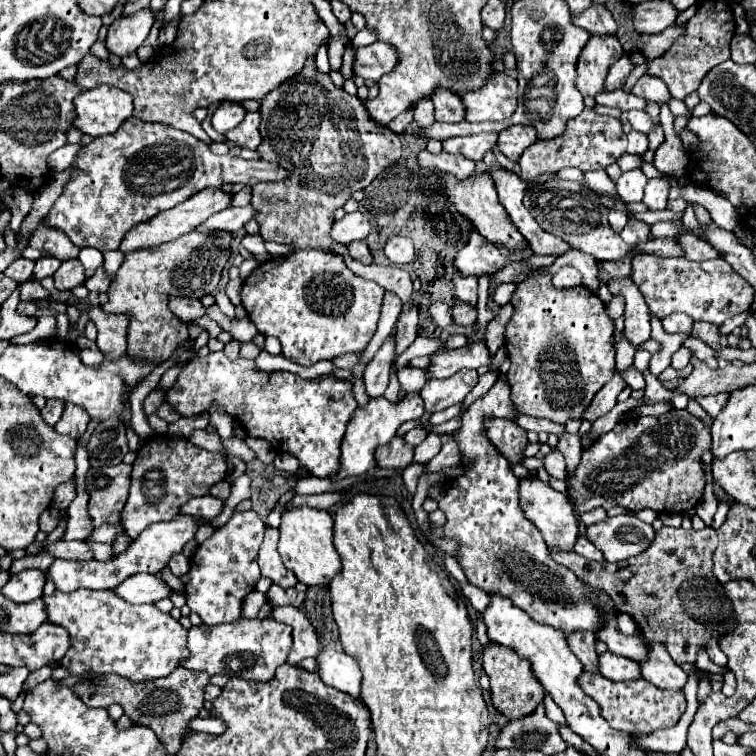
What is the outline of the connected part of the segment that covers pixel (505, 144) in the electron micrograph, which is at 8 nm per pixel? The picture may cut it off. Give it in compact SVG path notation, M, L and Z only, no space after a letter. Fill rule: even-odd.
M512 125L498 137L498 149L510 159L518 161L526 147L536 143L536 129L530 125Z

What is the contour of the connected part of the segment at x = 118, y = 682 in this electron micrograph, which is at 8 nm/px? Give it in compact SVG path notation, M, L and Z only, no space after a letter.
M184 667L174 669L168 677L150 679L134 683L132 679L124 679L120 675L100 675L88 681L80 681L72 687L74 695L82 699L88 707L108 707L112 703L122 705L124 715L130 717L134 725L150 727L156 737L164 743L170 755L176 755L182 747L184 731L190 731L190 721L198 717L198 711L204 707L204 687L208 685L210 675L202 671L188 671Z

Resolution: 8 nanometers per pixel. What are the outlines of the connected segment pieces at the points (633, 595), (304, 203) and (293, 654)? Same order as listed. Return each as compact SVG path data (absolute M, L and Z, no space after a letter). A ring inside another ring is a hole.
M662 527L656 531L654 541L648 551L620 563L608 561L588 561L574 551L554 551L550 557L568 567L580 581L606 593L620 613L628 613L638 623L640 633L646 639L662 643L670 657L678 663L694 663L698 647L706 647L710 637L720 637L732 631L732 603L722 591L718 579L712 573L712 555L718 547L716 531L706 527L702 531L694 529L674 529Z
M308 57L306 59L306 63L304 63L304 67L302 67L302 71L298 73L298 75L294 75L292 79L286 79L282 85L278 85L276 89L272 89L266 97L264 97L264 101L260 103L260 115L262 115L262 123L260 123L260 131L262 131L262 143L258 145L258 153L260 153L260 159L262 161L270 161L270 163L278 163L280 167L284 167L286 171L288 171L288 177L284 179L284 181L268 181L268 183L256 183L254 187L252 187L252 207L254 207L254 211L256 211L256 221L258 221L258 225L260 225L260 235L264 237L264 241L274 241L274 243L280 243L280 245L292 245L292 247L296 247L296 249L322 249L322 251L332 251L332 253L336 253L336 255L340 255L342 259L344 259L344 263L354 271L354 275L358 275L358 277L364 277L364 279L370 279L370 281L376 281L380 287L384 287L386 291L392 291L392 293L396 293L400 299L402 299L402 303L404 303L404 307L402 307L402 313L400 313L400 317L398 317L398 333L396 333L396 355L394 355L394 361L392 361L392 366L396 363L396 359L400 357L400 353L402 351L406 351L410 345L412 345L412 341L416 339L416 329L418 329L418 311L412 307L412 279L410 279L410 275L408 275L408 271L404 271L404 269L400 269L400 267L384 267L384 265L362 265L362 263L358 263L358 261L354 261L350 255L348 255L348 249L346 249L346 245L342 245L342 243L336 243L334 239L332 239L332 235L330 235L330 231L332 231L332 225L334 225L334 211L338 209L338 207L344 207L344 203L352 197L352 193L354 191L360 191L360 189L366 189L388 165L392 165L392 163L396 163L398 159L400 159L400 155L402 155L402 141L400 141L400 137L394 133L394 131L390 131L388 127L382 127L382 125L378 125L376 121L372 121L370 119L370 115L368 115L368 111L366 111L366 107L362 105L362 101L358 99L358 97L352 97L352 95L348 95L344 89L340 89L340 87L336 87L334 83L332 83L332 79L326 75L326 73L320 73L318 69L316 69L316 63L314 63L314 59L312 57Z
M276 607L272 611L272 617L276 621L292 627L294 645L292 645L290 655L288 655L288 661L292 665L296 665L300 659L316 657L316 651L320 651L320 643L318 643L314 627L310 625L308 617L300 609L296 609L296 607Z

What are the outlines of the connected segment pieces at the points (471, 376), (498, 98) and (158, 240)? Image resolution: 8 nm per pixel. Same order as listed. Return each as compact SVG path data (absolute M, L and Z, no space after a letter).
M464 369L442 381L440 379L428 381L420 391L420 395L424 397L424 407L428 407L426 413L444 411L450 405L462 403L476 383L478 383L478 373L474 369L472 371Z
M496 73L492 79L488 79L488 83L484 87L480 87L480 91L470 91L460 95L464 99L464 105L468 107L466 111L466 121L470 123L482 123L482 121L502 121L512 117L512 113L516 111L516 79L510 77L508 73Z
M208 187L208 189L192 195L192 199L176 205L174 209L164 211L160 217L156 215L156 219L152 219L152 223L146 223L144 227L134 227L134 229L124 237L124 243L120 245L120 251L126 255L126 253L130 253L130 251L148 249L148 247L158 247L158 245L162 245L162 243L166 243L166 241L178 239L180 235L186 235L186 233L194 231L204 219L208 219L208 215L214 215L216 211L222 211L222 209L230 207L230 199L232 199L230 193L224 193L222 189L216 189L216 187Z

